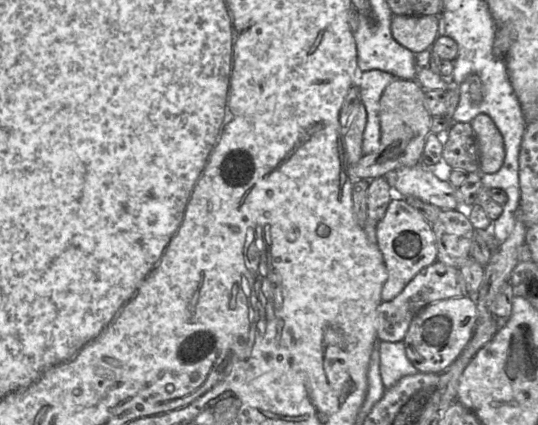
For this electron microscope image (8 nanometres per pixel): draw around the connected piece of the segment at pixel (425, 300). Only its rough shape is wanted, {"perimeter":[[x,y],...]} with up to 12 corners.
{"perimeter":[[436,260],[378,306],[377,337],[403,341],[426,306],[465,295],[460,269]]}

